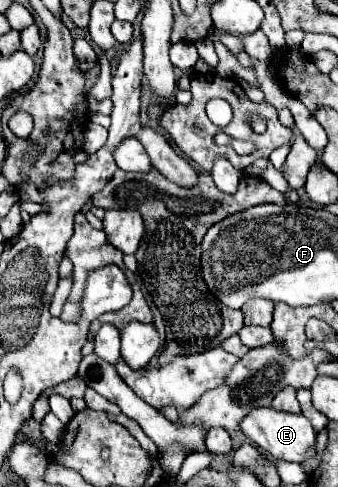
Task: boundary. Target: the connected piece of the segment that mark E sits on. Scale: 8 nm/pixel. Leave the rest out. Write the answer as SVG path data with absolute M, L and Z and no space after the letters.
M256 407L256 411L250 411L242 419L242 433L252 443L256 443L260 449L264 449L266 453L270 453L274 459L302 463L304 459L308 459L308 457L314 455L316 433L314 433L310 421L302 413L294 415L294 413L274 411L272 407Z

